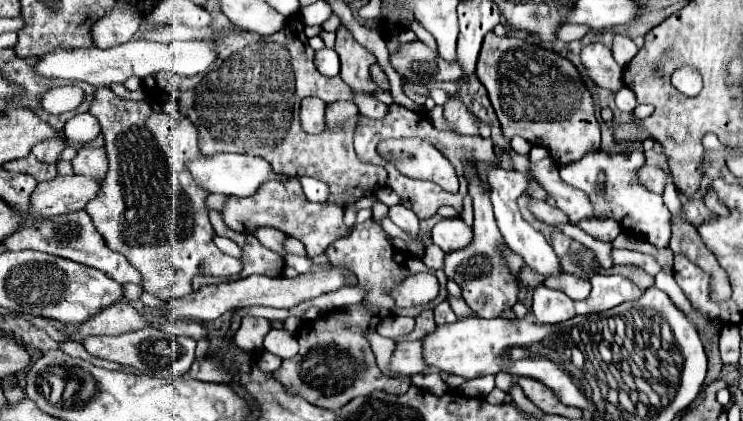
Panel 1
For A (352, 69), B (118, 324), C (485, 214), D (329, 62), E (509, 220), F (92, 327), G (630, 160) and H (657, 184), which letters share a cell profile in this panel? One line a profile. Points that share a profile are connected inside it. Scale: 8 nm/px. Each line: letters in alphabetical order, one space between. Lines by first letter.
A
B F
C
D
E
G
H

